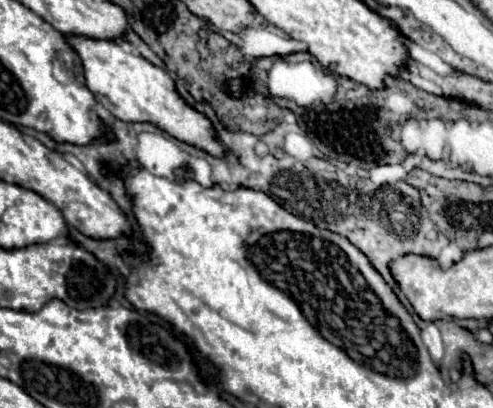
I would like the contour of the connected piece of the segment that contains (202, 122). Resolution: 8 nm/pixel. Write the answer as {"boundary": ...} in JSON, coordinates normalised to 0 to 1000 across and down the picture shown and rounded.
{"boundary":[[[154,83],[134,88],[134,98],[166,147],[178,221],[227,284],[252,299],[308,299],[333,324],[341,324],[345,333],[377,353],[394,353],[442,387],[454,382],[458,368],[438,343],[426,294],[373,255],[373,245],[357,225],[353,196],[341,186],[337,172],[304,157],[288,137],[252,127],[227,98],[191,98],[191,93],[154,88]]]}

